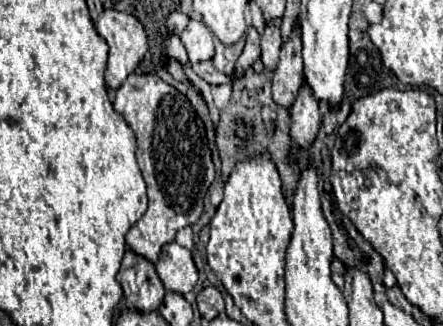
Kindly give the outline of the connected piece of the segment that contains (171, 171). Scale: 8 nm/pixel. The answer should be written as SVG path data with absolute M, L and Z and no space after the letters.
M129 74L117 88L113 108L137 136L137 162L143 172L149 208L129 228L125 240L135 254L155 262L163 244L173 242L177 230L195 224L203 212L203 198L215 178L205 128L191 102L157 74Z

